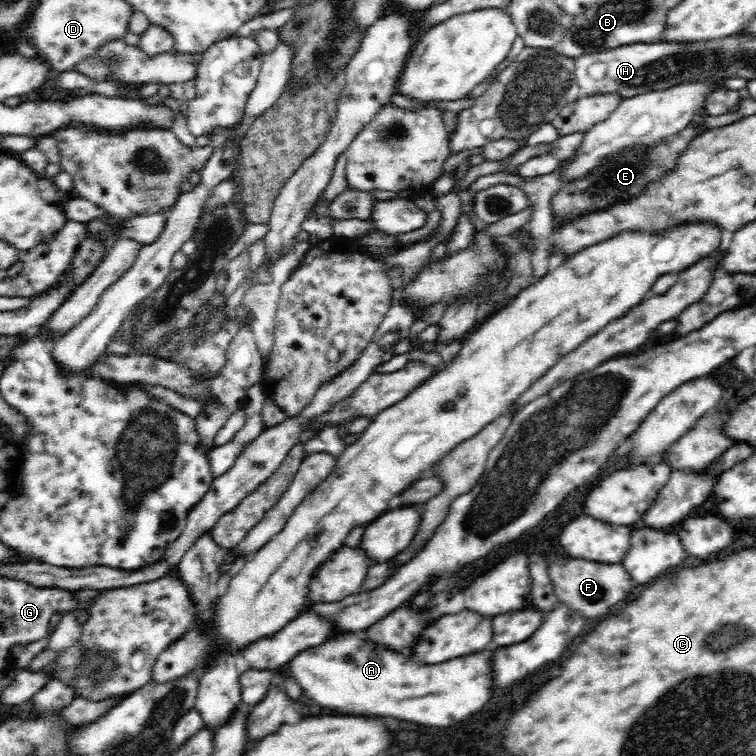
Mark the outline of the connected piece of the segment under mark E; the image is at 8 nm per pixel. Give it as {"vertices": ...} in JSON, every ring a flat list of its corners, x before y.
{"vertices":[[706,122,688,123,682,130,670,136,669,139,662,139,657,145,634,145,626,149,617,150,605,158,599,165,596,165,587,175,574,177,572,181,566,181,559,190,552,194,550,201,550,212,552,213,552,224,554,230,560,229,564,224,570,224,586,214,596,214,600,210,608,210,610,206,618,202,628,202,632,198,638,198,644,194,646,186,660,182,666,174,678,166,678,158,682,152,690,146,694,138,708,130]]}

